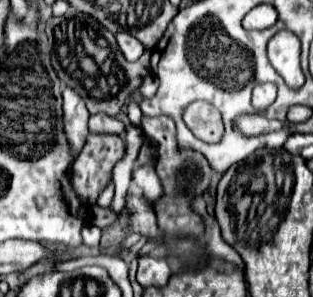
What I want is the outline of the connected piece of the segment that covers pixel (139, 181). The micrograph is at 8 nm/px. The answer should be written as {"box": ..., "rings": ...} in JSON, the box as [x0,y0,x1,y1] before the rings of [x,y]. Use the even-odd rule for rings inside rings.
{"box":[132,165,162,201],"rings":[[[140,165],[138,169],[134,169],[132,179],[144,191],[146,199],[154,201],[154,199],[158,199],[158,195],[162,195],[162,187],[158,183],[158,175],[156,175],[152,165]]]}

